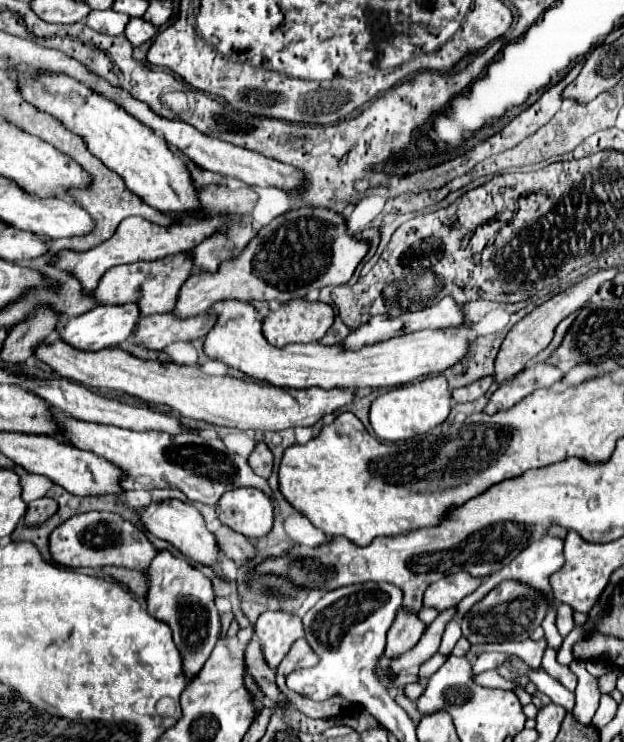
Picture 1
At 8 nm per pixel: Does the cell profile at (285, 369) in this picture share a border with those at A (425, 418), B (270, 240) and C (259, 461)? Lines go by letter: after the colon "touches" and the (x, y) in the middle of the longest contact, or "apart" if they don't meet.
A: touches (400, 386)
B: touches (230, 300)
C: apart

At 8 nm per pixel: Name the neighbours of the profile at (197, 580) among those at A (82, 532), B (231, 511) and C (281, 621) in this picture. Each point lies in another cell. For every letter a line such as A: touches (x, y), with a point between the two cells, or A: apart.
A: touches (151, 561)
B: apart
C: apart

